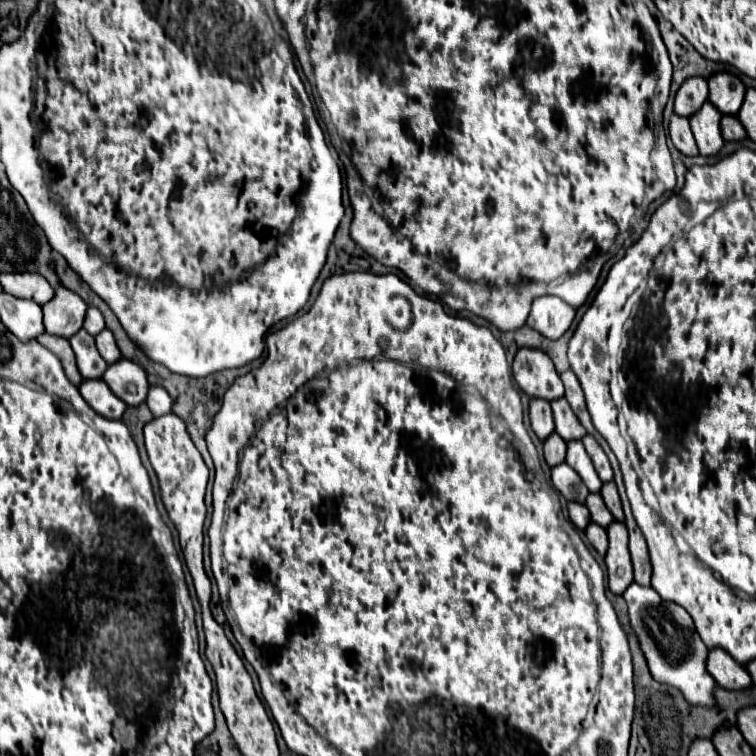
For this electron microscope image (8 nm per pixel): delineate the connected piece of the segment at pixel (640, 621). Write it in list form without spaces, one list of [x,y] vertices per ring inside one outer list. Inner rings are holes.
[[[632,583],[624,591],[624,600],[628,603],[630,623],[640,641],[640,649],[646,657],[650,675],[658,683],[676,687],[684,695],[684,699],[694,707],[716,707],[714,689],[718,685],[706,671],[708,647],[694,631],[690,613],[684,607],[662,599],[652,587],[640,587],[638,583]]]

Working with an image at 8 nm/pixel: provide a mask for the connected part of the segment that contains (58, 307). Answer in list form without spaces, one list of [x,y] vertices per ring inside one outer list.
[[[58,287],[54,299],[42,307],[46,333],[70,339],[82,329],[86,309],[86,303],[76,293]]]

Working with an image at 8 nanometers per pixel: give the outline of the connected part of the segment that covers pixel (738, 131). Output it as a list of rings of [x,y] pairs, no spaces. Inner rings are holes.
[[[722,115],[722,137],[724,141],[740,141],[746,137],[746,129],[736,119],[736,115]]]

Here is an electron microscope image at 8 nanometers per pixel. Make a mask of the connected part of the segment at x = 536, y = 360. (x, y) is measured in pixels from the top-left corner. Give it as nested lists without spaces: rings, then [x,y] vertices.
[[[522,347],[522,351],[518,351],[514,357],[512,375],[518,387],[528,397],[538,397],[546,401],[564,397],[564,385],[560,381],[560,375],[544,351]]]

